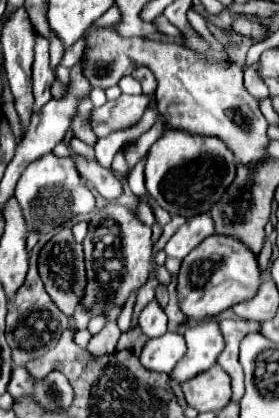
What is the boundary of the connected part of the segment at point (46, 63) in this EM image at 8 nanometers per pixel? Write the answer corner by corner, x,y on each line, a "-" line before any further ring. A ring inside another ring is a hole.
36,31
34,45
34,62
32,65
34,111
40,111
52,99
52,83
56,79
56,71
50,67
49,41

